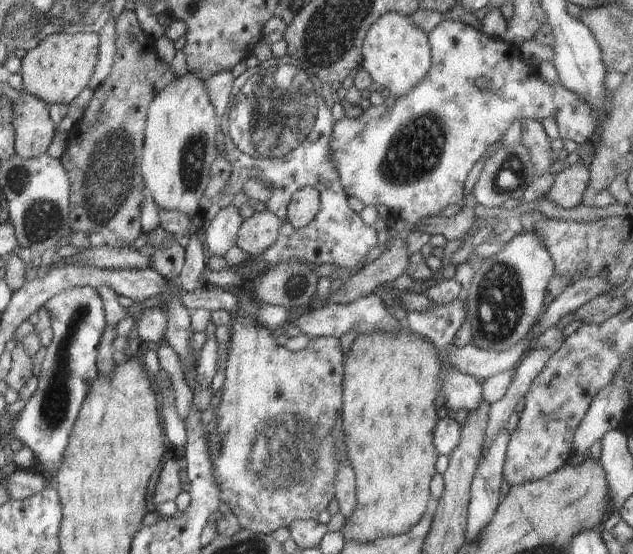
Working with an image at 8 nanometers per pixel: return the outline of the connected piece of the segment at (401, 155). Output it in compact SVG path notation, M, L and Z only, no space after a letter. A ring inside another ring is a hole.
M447 18L443 19L442 23L437 25L427 37L431 49L432 67L428 77L425 77L425 80L421 81L421 84L418 84L407 96L389 100L388 103L380 107L370 106L367 109L363 109L362 117L358 119L344 117L340 121L337 121L334 126L331 143L332 157L334 158L335 166L347 197L354 196L359 201L362 201L365 206L373 205L379 207L387 215L398 217L403 222L406 222L408 226L411 226L415 225L419 219L436 216L443 207L461 203L463 201L462 199L465 199L463 196L464 183L471 169L483 154L489 151L489 147L493 147L495 143L503 138L504 134L515 121L523 122L524 120L532 120L543 122L545 118L553 117L559 128L559 134L562 140L568 139L577 144L583 144L590 140L593 131L595 131L599 123L597 114L586 104L583 104L573 93L570 93L565 87L562 87L560 83L550 85L547 81L541 79L537 73L537 68L533 68L524 61L519 47L509 44L501 38L488 37L479 30L464 25L458 19L455 21ZM482 77L489 81L489 89L479 89L475 84L477 79L481 79Z

